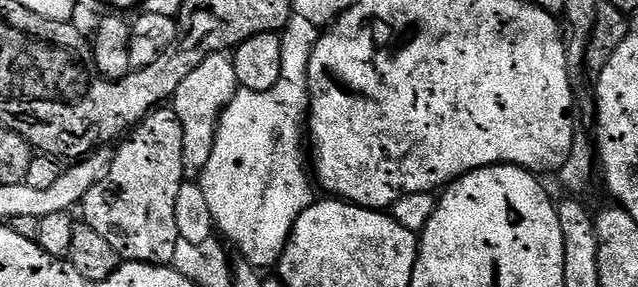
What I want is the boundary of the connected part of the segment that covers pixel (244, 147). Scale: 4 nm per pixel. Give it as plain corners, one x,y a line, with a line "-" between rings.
294,16
280,35
282,69
276,86
263,92
243,88
238,90
232,102
228,102
218,123
212,158
208,158
208,166
200,169
200,183
204,190
204,199
208,201
208,210
212,210
215,229
219,233
223,232
221,235
239,248
240,256
259,270
273,269
277,265
292,234
296,218
300,218
300,214
304,214
308,206
316,203
316,184
308,167
307,149
306,152
302,149
302,136
304,140
304,125
308,120
310,106
310,90
306,75
320,28
319,25
308,22
308,18

